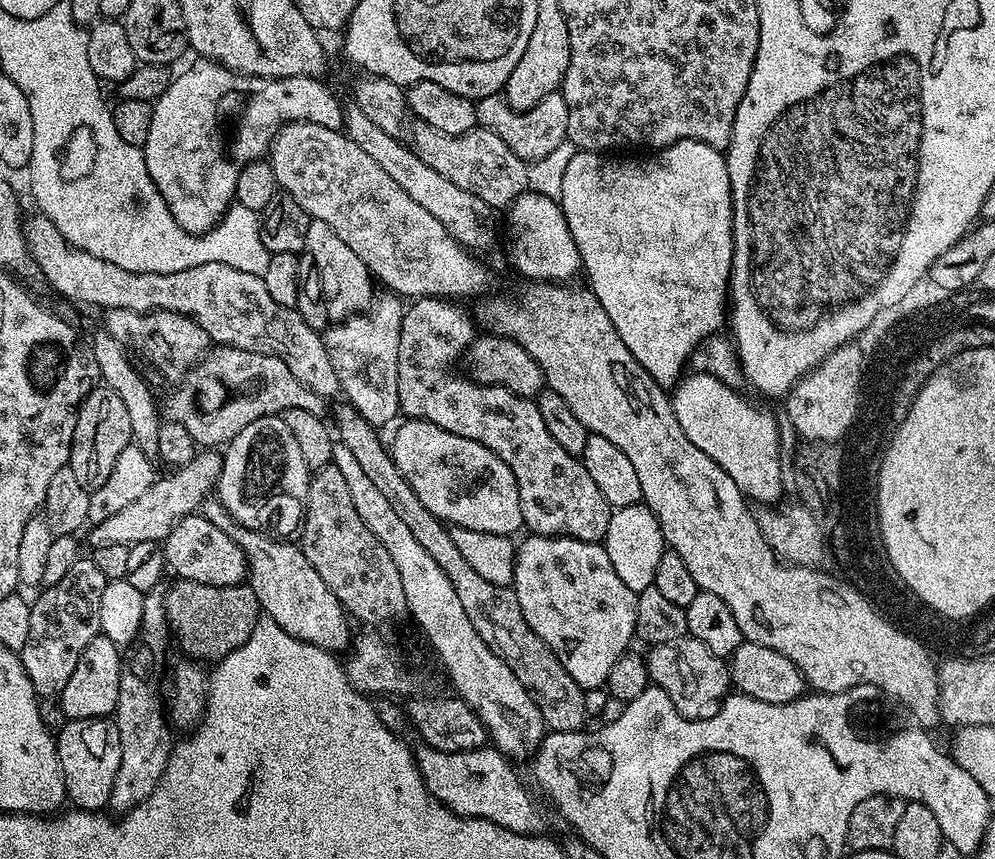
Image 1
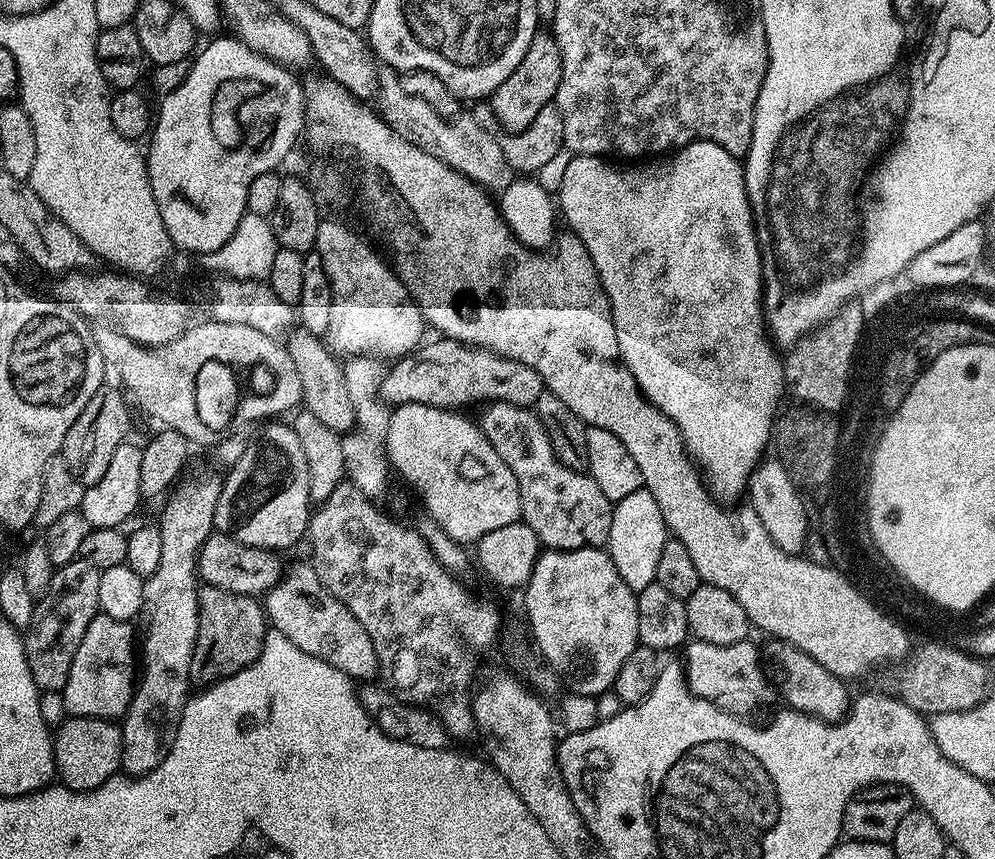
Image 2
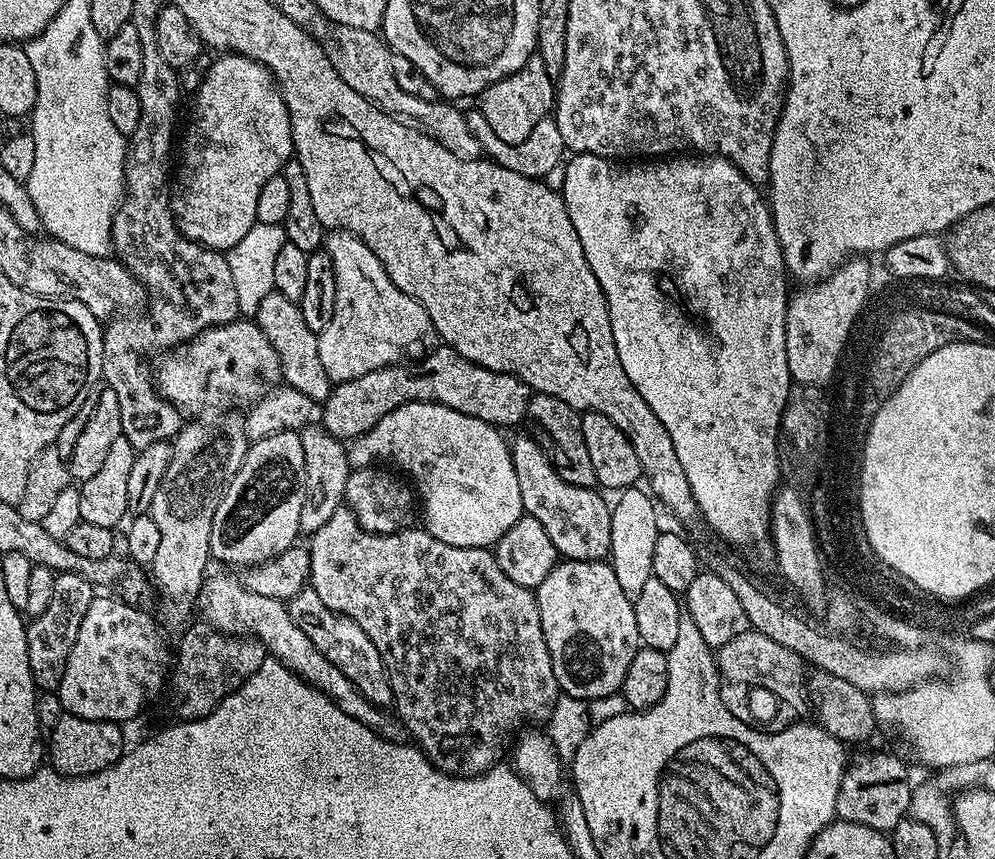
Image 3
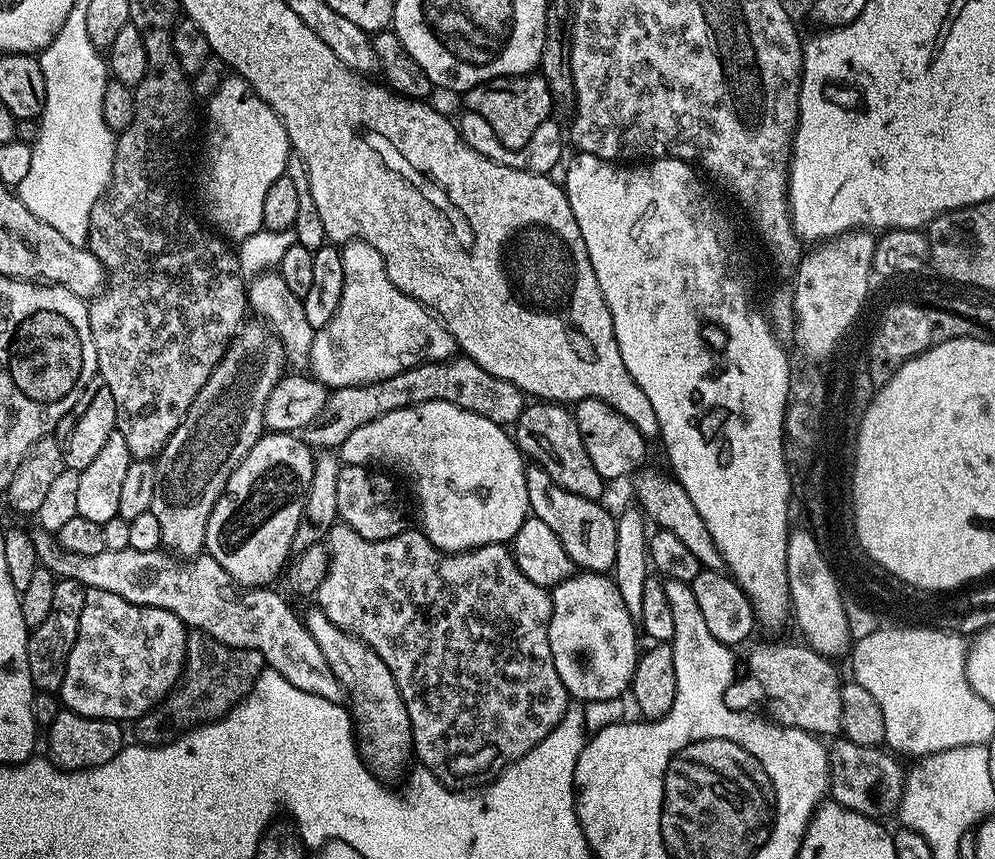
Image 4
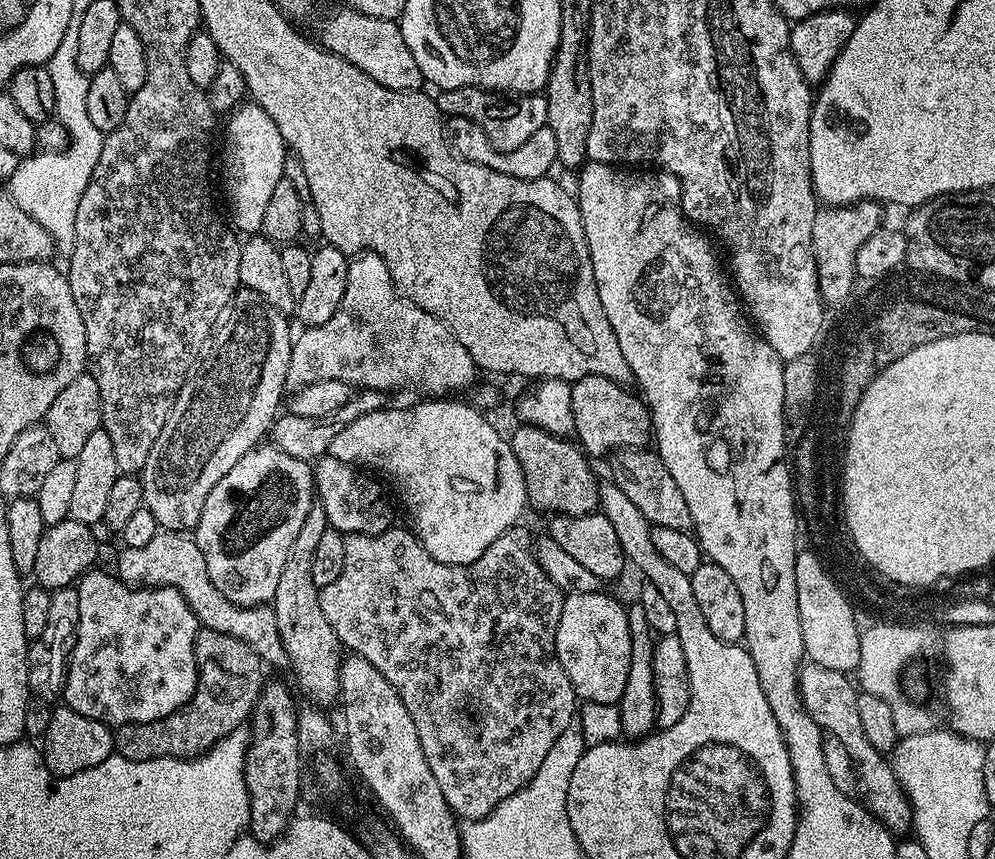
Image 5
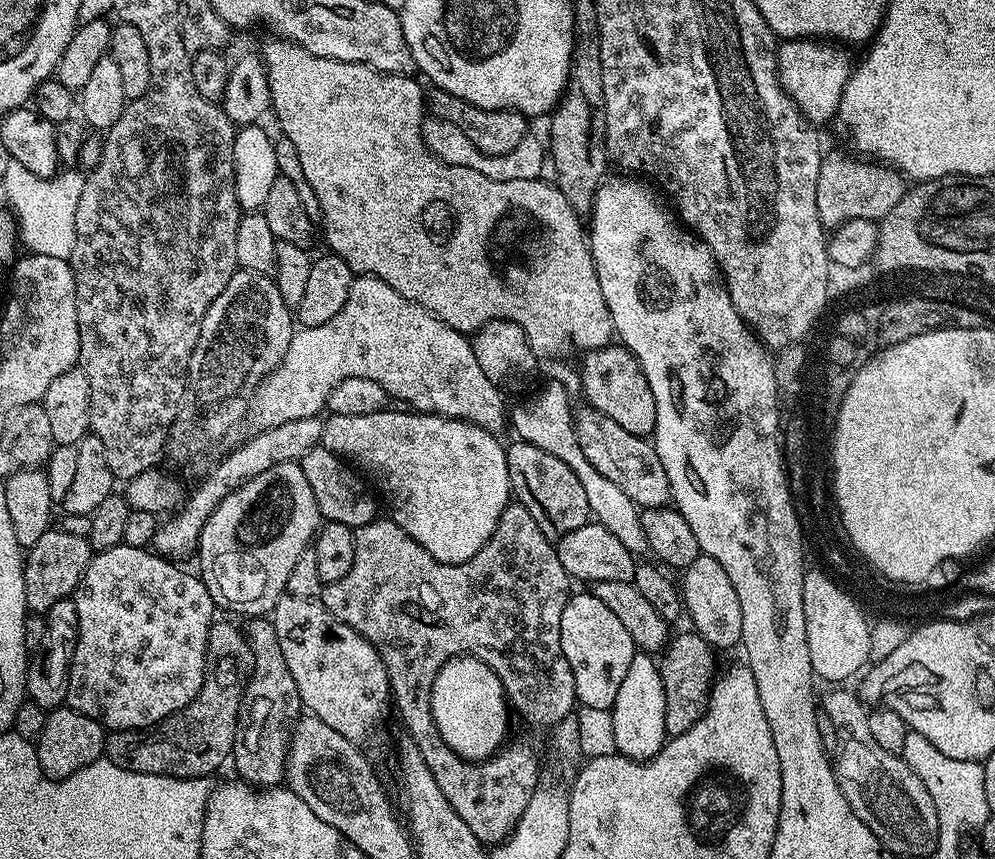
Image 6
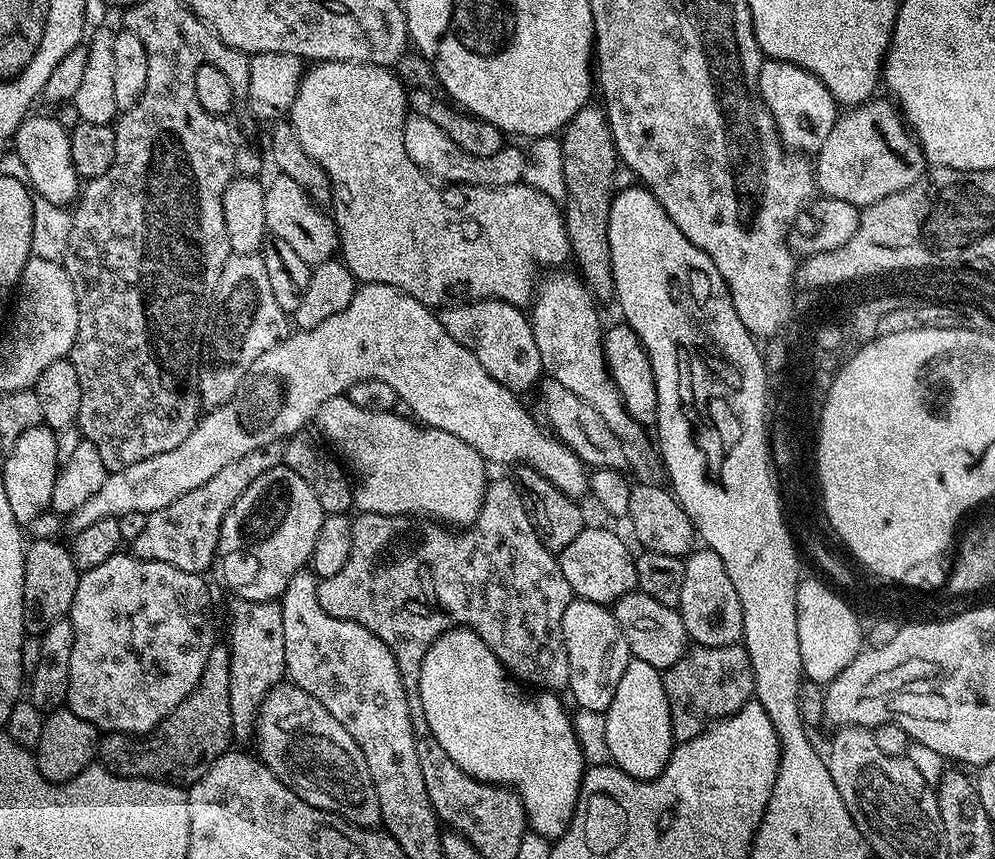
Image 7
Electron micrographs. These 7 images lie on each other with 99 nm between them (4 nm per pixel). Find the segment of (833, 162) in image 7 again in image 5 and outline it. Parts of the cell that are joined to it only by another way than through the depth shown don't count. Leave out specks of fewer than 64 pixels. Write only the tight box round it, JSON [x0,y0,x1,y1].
[812,200,885,305]

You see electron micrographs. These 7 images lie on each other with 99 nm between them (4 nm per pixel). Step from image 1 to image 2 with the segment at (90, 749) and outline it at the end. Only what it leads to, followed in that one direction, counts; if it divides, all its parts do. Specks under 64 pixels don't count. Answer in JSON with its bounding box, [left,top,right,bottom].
[54,716,124,792]

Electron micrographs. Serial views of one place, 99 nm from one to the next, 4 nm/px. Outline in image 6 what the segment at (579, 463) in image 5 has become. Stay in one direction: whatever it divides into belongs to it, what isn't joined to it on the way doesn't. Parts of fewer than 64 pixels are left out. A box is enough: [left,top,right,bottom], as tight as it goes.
[506,438,590,534]

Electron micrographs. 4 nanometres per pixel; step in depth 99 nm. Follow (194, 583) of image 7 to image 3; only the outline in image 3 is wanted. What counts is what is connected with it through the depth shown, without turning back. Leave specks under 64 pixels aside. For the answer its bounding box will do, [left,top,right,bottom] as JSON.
[58,594,170,722]

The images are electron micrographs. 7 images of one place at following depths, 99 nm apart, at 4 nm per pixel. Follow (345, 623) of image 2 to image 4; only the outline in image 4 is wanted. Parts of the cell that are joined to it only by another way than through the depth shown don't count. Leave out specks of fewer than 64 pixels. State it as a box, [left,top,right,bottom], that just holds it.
[302,606,413,782]

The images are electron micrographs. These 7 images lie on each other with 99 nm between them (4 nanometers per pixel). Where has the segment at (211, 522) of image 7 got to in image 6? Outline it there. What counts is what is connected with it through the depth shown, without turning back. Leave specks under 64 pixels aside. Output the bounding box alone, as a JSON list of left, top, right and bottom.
[151,416,324,558]

